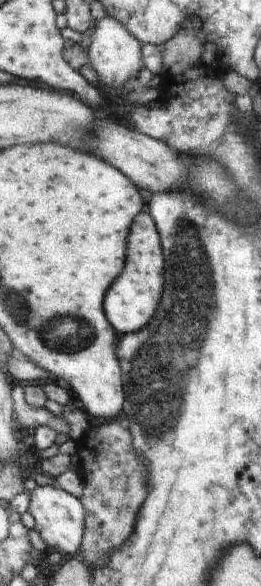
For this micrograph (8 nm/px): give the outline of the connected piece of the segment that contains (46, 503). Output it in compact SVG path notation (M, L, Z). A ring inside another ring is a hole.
M37 485L29 493L29 509L34 517L36 529L43 538L45 544L60 552L64 558L74 557L81 550L82 534L85 534L85 506L82 506L78 498L70 496L62 488L54 485Z

